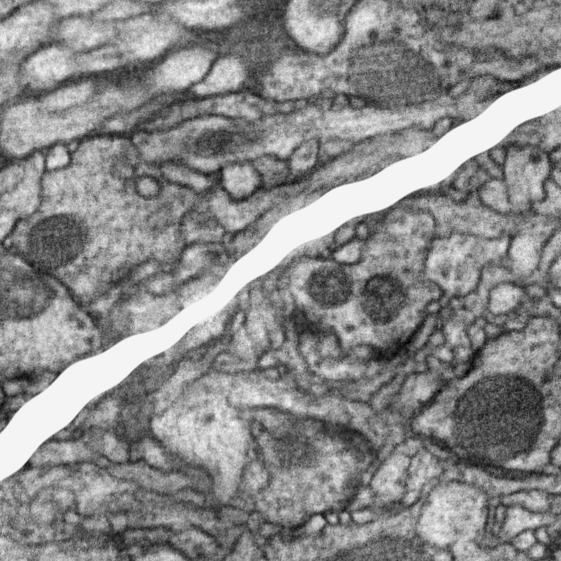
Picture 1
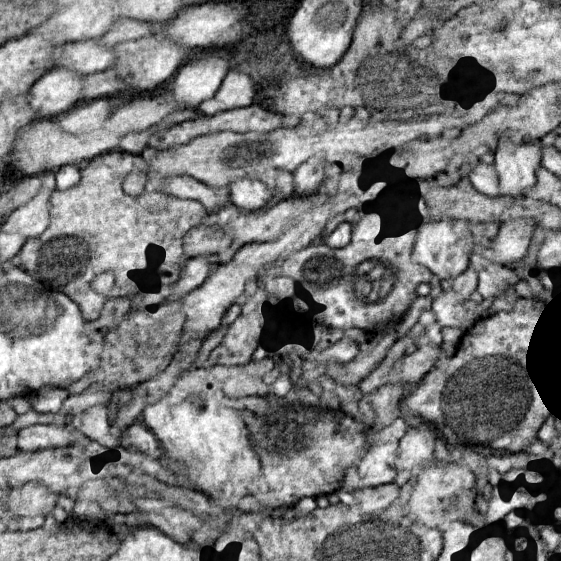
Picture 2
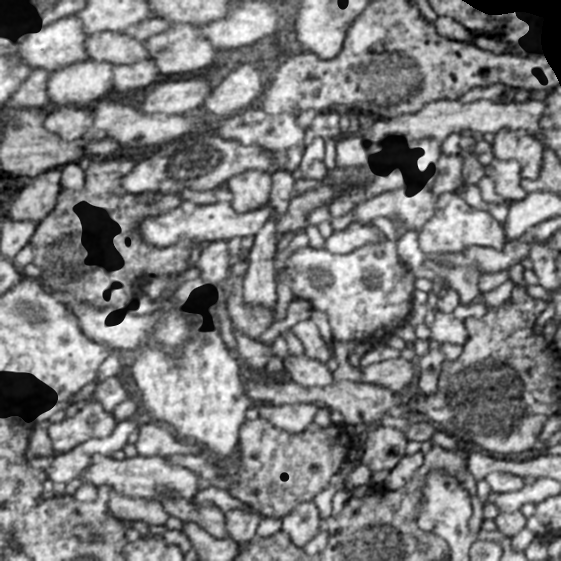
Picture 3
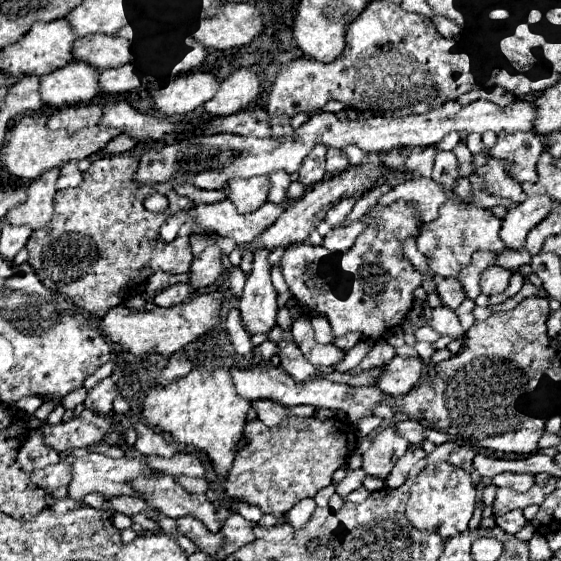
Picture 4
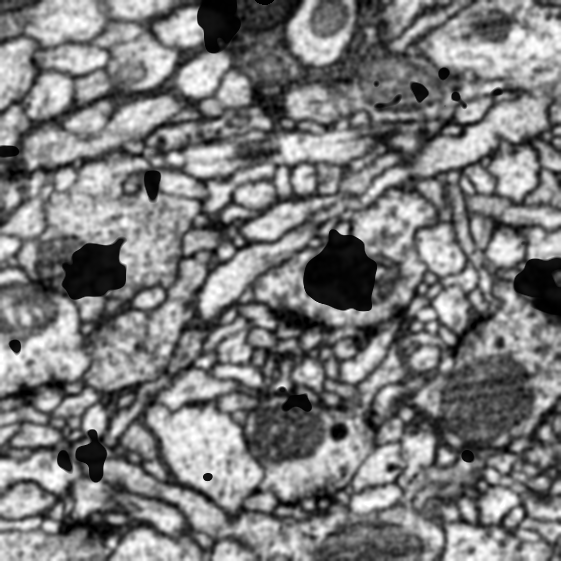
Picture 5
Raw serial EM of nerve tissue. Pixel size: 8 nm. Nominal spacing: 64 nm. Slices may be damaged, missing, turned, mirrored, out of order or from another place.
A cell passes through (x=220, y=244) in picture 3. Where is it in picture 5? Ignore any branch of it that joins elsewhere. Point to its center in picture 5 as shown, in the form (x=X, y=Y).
(x=134, y=348)

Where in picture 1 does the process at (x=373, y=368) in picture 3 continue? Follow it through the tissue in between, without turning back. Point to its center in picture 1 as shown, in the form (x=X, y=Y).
(x=419, y=390)

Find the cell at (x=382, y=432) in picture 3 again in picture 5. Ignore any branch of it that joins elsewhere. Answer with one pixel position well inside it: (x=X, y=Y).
(x=384, y=467)

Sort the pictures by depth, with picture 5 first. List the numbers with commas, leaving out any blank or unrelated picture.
5, 2, 1, 4, 3

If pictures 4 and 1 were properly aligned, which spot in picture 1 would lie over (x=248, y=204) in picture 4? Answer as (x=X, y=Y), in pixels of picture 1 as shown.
(x=240, y=190)

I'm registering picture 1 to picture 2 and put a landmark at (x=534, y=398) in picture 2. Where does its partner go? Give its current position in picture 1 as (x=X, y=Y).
(x=546, y=418)

